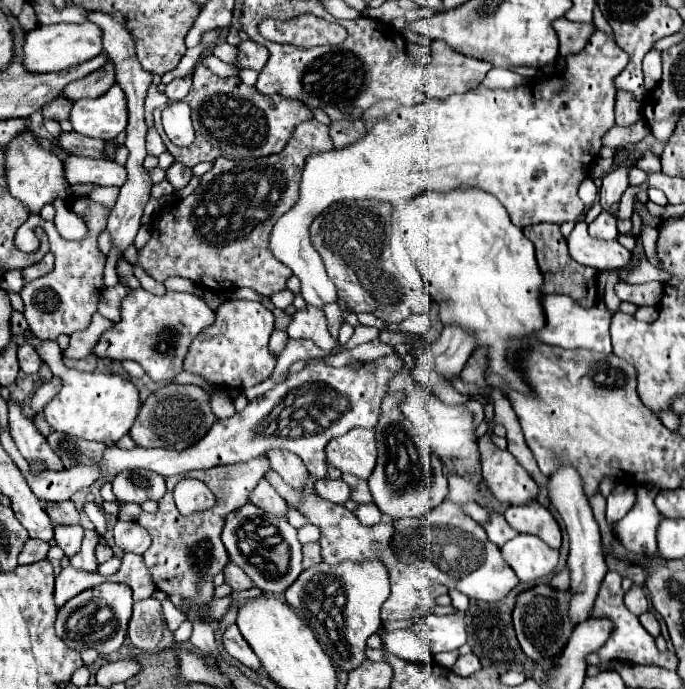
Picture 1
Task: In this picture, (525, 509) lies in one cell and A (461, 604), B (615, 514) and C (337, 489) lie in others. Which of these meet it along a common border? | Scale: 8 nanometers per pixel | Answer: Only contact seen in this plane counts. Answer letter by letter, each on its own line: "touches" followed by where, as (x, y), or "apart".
A: apart
B: apart
C: apart

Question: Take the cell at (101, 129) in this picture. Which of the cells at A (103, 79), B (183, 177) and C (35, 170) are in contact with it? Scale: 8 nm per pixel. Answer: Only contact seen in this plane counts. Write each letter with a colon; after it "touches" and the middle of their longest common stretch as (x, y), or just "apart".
A: touches (96, 96)
B: apart
C: apart

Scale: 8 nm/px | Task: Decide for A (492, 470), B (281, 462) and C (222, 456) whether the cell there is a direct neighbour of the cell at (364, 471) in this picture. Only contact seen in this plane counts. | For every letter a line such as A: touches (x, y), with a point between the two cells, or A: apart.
A: apart
B: apart
C: touches (340, 436)

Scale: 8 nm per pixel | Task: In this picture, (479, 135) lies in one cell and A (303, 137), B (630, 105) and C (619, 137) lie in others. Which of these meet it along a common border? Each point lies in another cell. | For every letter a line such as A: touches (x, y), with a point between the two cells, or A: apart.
A: touches (290, 208)
B: touches (614, 108)
C: touches (604, 134)

